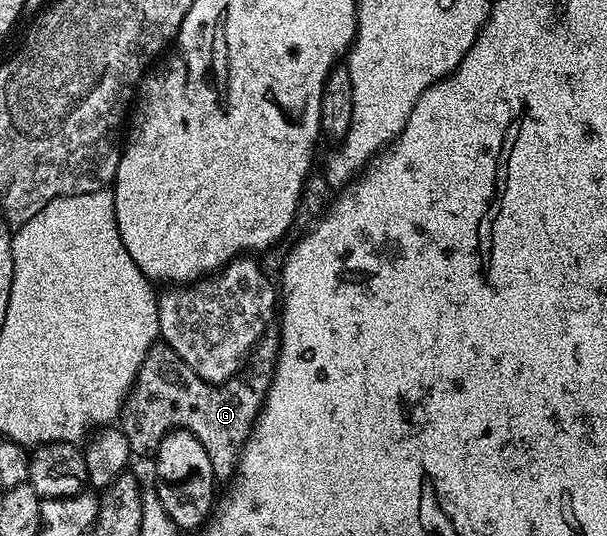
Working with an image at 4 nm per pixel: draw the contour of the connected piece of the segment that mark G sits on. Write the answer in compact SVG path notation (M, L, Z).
M270 328L258 341L246 362L246 375L231 378L228 382L213 384L202 380L169 346L157 344L150 348L142 368L132 385L132 391L120 409L118 429L126 436L133 455L155 455L162 440L172 430L189 430L206 448L210 464L217 479L233 477L240 454L249 436L256 417L264 406L264 397L276 371L280 355L280 331Z

